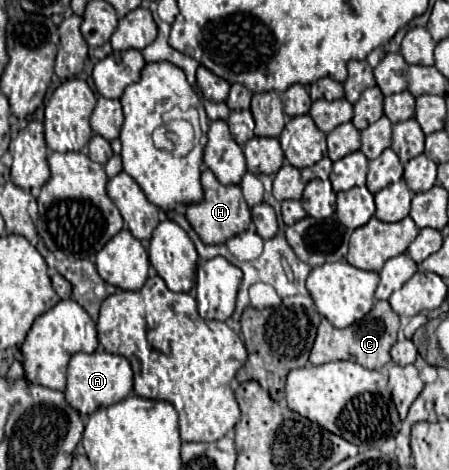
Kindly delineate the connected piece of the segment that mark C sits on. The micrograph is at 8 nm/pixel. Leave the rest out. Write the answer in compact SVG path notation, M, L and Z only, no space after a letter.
M376 301L372 311L362 321L346 329L336 329L326 319L322 319L318 327L318 337L310 351L310 363L322 365L322 363L340 361L340 359L354 359L358 365L366 369L382 369L392 359L390 347L396 343L398 329L400 329L400 317L392 311L388 301Z

